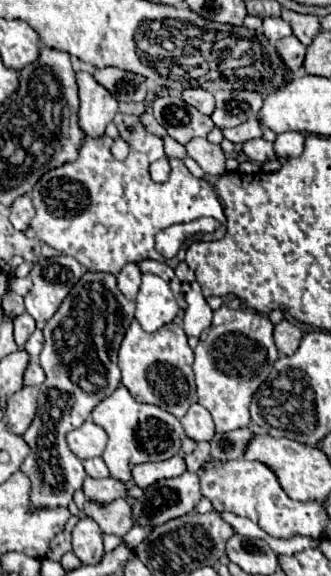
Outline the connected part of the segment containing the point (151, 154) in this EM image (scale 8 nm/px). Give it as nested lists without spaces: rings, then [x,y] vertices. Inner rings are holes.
[[[116,114],[114,116],[114,124],[118,126],[120,138],[126,140],[130,144],[130,154],[126,160],[114,160],[110,154],[110,146],[112,146],[112,138],[110,136],[102,136],[102,138],[84,138],[84,144],[78,150],[78,158],[74,162],[62,164],[60,168],[48,170],[38,184],[32,190],[32,202],[36,208],[36,216],[30,224],[30,228],[36,232],[36,238],[42,240],[44,244],[52,246],[54,250],[68,254],[72,258],[76,258],[84,268],[88,268],[90,272],[108,272],[108,274],[118,274],[122,270],[124,264],[128,262],[140,262],[146,258],[158,260],[158,262],[166,262],[168,266],[176,268],[176,264],[180,262],[180,258],[168,260],[162,254],[156,252],[154,248],[154,236],[162,230],[168,228],[172,224],[180,224],[180,222],[192,222],[196,218],[202,216],[212,216],[216,218],[222,226],[214,232],[214,234],[206,234],[206,238],[202,240],[220,240],[226,234],[226,216],[222,210],[222,204],[214,192],[214,188],[200,178],[194,178],[188,168],[184,166],[182,160],[170,160],[170,178],[164,184],[156,184],[150,178],[148,166],[160,158],[164,158],[164,142],[162,138],[148,134],[146,128],[140,124],[138,116],[128,116],[128,114]],[[128,126],[134,128],[134,132],[128,132]]]

